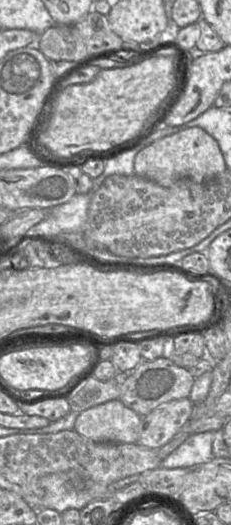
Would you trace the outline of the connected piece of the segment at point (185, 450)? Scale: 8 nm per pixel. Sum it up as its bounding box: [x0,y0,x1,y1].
[161,431,214,469]

